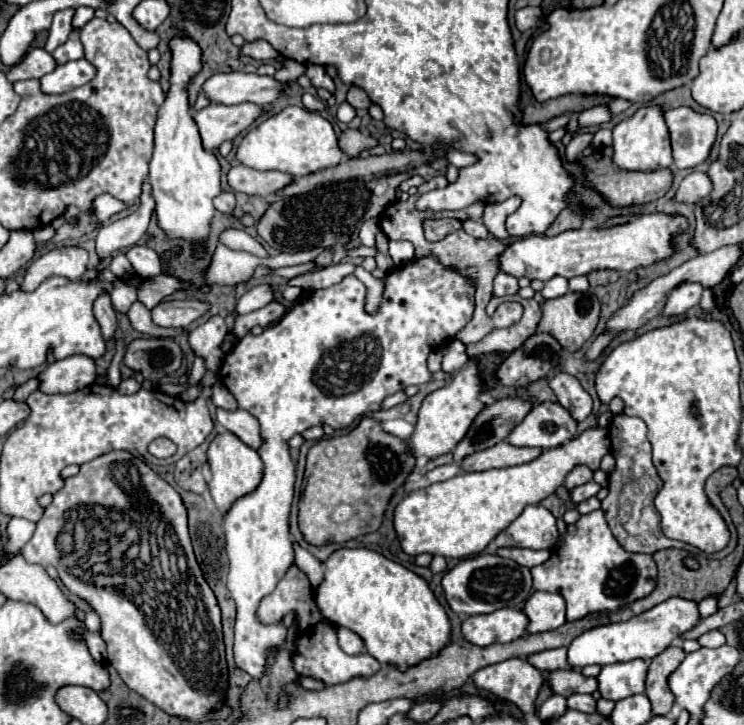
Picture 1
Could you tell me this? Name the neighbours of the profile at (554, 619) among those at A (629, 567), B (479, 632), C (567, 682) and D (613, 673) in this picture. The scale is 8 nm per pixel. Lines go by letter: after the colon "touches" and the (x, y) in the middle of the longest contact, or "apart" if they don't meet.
A: touches (558, 594)
B: touches (526, 618)
C: apart
D: apart

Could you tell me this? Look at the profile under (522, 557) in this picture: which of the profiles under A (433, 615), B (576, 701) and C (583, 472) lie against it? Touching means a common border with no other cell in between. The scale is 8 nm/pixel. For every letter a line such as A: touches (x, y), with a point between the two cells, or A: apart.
A: apart
B: apart
C: apart

